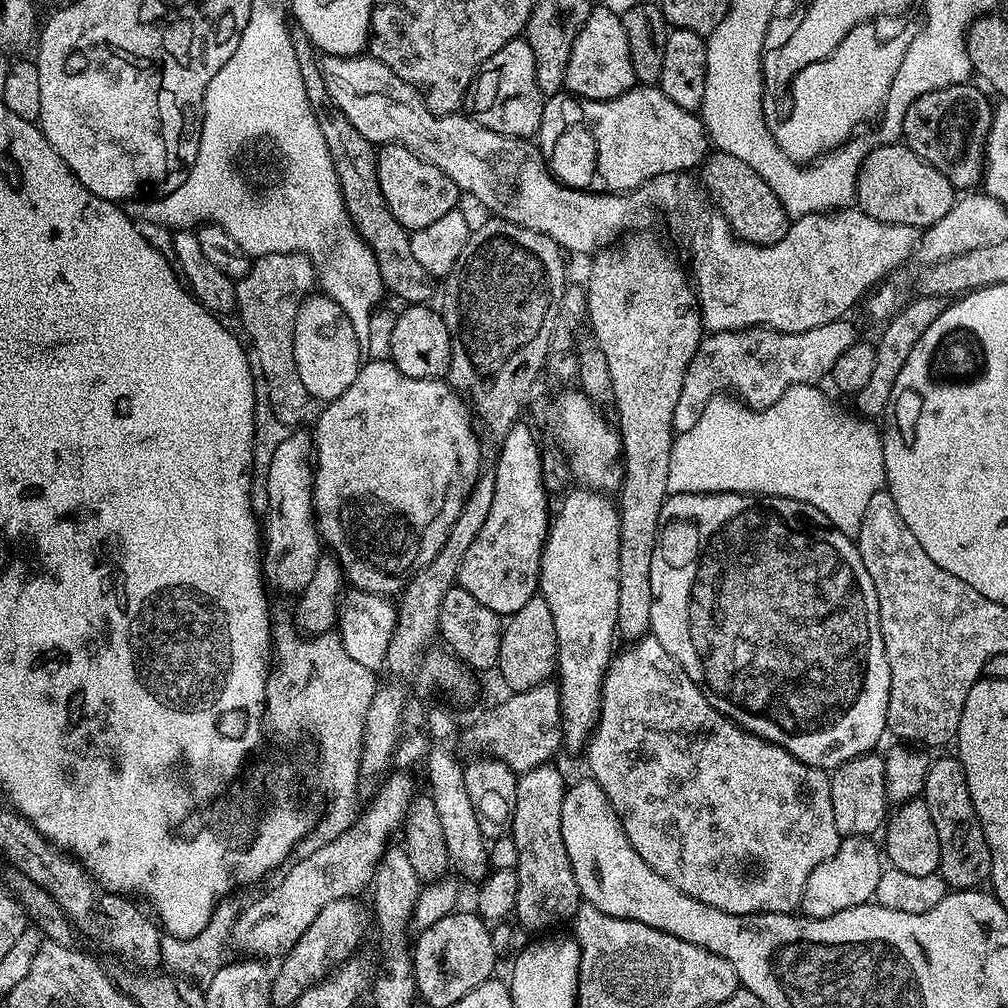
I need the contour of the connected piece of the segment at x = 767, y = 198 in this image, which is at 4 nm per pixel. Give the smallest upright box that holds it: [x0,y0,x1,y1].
[698,150,790,244]

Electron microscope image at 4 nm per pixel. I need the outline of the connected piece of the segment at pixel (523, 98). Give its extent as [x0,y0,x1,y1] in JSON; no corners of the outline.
[463,38,546,138]

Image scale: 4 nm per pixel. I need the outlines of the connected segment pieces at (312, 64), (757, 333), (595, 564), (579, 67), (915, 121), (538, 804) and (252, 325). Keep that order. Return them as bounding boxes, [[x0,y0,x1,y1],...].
[[291,27,434,305],[673,318,857,434],[539,487,620,752],[564,7,637,100],[903,84,994,190],[510,763,582,934],[236,252,318,426]]

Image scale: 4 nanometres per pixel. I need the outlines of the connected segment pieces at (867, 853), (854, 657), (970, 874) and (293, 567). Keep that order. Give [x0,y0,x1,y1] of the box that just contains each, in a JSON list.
[[799,836,886,918],[651,512,890,770],[922,755,992,890],[262,430,322,594]]

